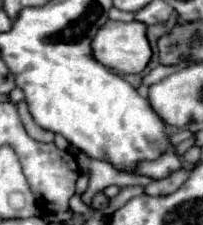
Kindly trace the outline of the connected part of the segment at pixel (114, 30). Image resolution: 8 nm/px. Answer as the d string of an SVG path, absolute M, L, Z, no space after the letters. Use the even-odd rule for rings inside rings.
M106 21L92 39L92 57L118 73L140 73L150 55L146 25L140 21Z

